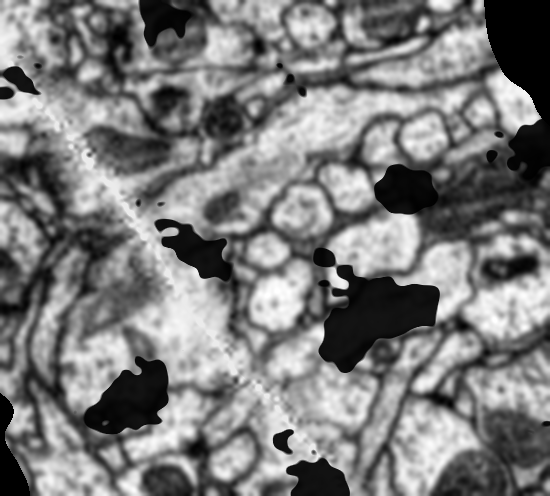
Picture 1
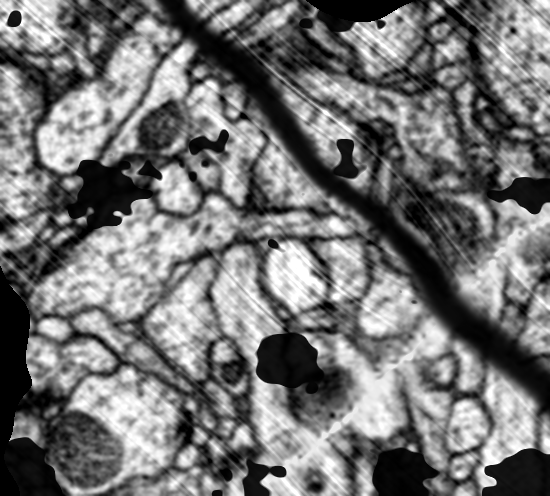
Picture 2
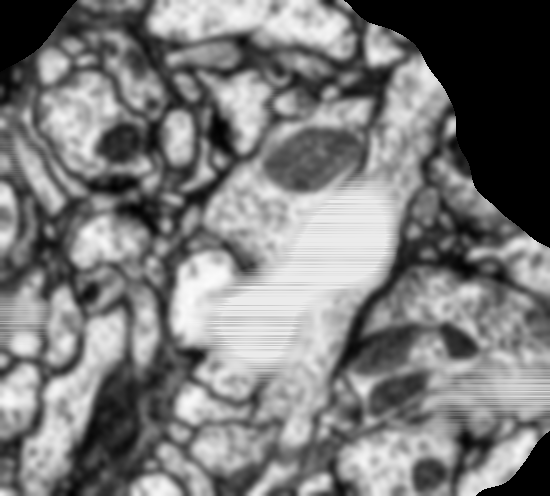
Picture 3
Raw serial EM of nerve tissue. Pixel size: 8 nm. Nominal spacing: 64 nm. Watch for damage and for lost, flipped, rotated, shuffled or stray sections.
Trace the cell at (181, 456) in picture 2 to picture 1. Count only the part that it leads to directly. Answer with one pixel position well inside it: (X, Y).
(464, 405)

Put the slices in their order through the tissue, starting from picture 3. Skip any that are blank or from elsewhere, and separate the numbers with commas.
3, 1, 2

